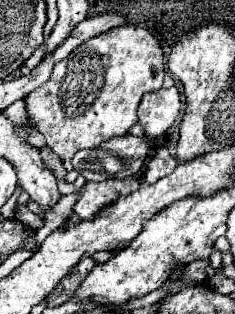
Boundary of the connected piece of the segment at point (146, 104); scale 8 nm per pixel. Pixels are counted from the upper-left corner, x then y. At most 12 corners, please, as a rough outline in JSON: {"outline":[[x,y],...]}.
{"outline":[[177,87],[145,93],[139,125],[159,139],[181,109]]}

